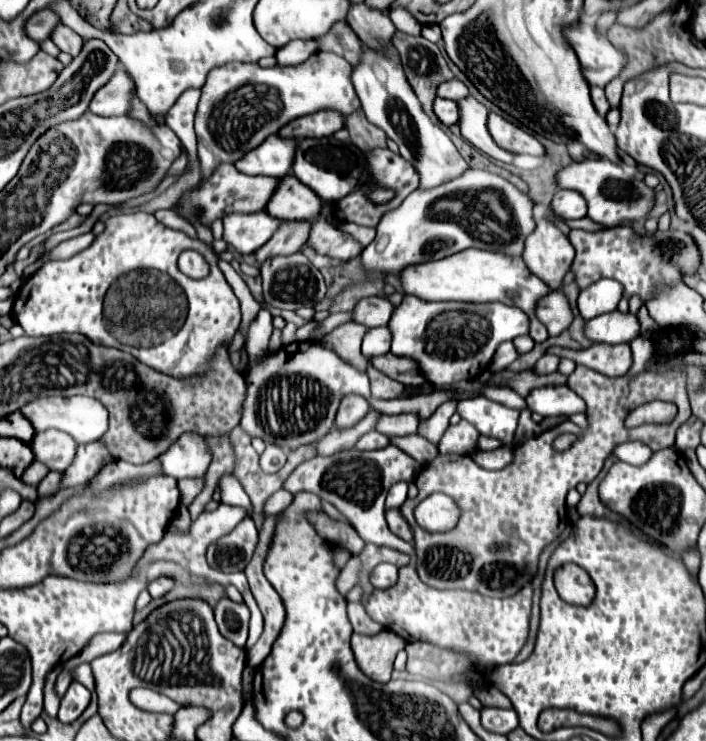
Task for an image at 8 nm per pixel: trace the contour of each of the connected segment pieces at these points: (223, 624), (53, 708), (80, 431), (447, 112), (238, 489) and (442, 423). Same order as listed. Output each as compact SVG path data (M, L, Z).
M221 599L215 607L215 621L219 625L221 635L227 635L235 645L241 645L239 635L247 635L249 609L245 605L233 603L231 599Z
M61 667L53 669L49 673L49 679L47 679L47 685L45 685L45 713L49 717L57 717L57 709L59 709L59 697L53 695L53 683L55 683L55 677L59 675Z
M45 397L45 399L35 399L31 403L27 403L21 413L25 417L29 417L29 421L33 423L33 427L37 431L47 431L47 429L59 429L63 433L69 433L77 443L91 443L97 441L105 435L107 431L107 423L109 423L109 415L107 409L103 407L103 403L99 403L97 399L91 397Z
M437 97L433 103L433 109L437 113L437 117L445 123L445 125L455 125L459 119L459 111L457 111L457 103L449 101L449 99L441 99Z
M225 475L225 477L219 481L219 487L221 487L221 501L223 501L223 503L243 507L249 517L253 515L253 505L251 505L251 501L249 501L247 493L243 491L241 483L239 483L233 475Z
M449 400L440 405L429 419L419 423L417 435L438 444L450 424L451 416L456 412L457 403L456 400Z

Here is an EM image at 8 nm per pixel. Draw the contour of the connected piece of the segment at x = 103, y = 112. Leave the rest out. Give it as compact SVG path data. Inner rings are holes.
M119 67L115 75L95 93L89 109L101 117L127 115L133 107L133 97L135 97L135 83L129 77L129 73L123 67Z

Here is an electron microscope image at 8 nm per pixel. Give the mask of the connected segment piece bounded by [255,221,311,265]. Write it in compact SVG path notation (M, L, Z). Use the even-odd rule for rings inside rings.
M297 221L283 223L279 227L279 231L273 235L273 239L269 239L261 249L255 251L257 263L261 265L271 257L293 255L293 253L301 251L301 247L307 243L309 229L311 229L309 223L297 223Z

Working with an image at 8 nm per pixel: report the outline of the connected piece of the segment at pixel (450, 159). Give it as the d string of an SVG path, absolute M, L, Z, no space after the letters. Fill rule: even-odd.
M361 41L361 49L361 59L351 73L351 81L355 85L357 97L361 99L361 107L367 119L373 125L381 127L387 137L391 137L399 145L401 157L417 169L421 179L419 189L437 187L441 183L447 183L449 179L463 175L463 171L469 169L469 163L461 157L449 135L423 111L421 101L405 79L401 57L397 55L393 41L381 41L381 49L371 49Z

